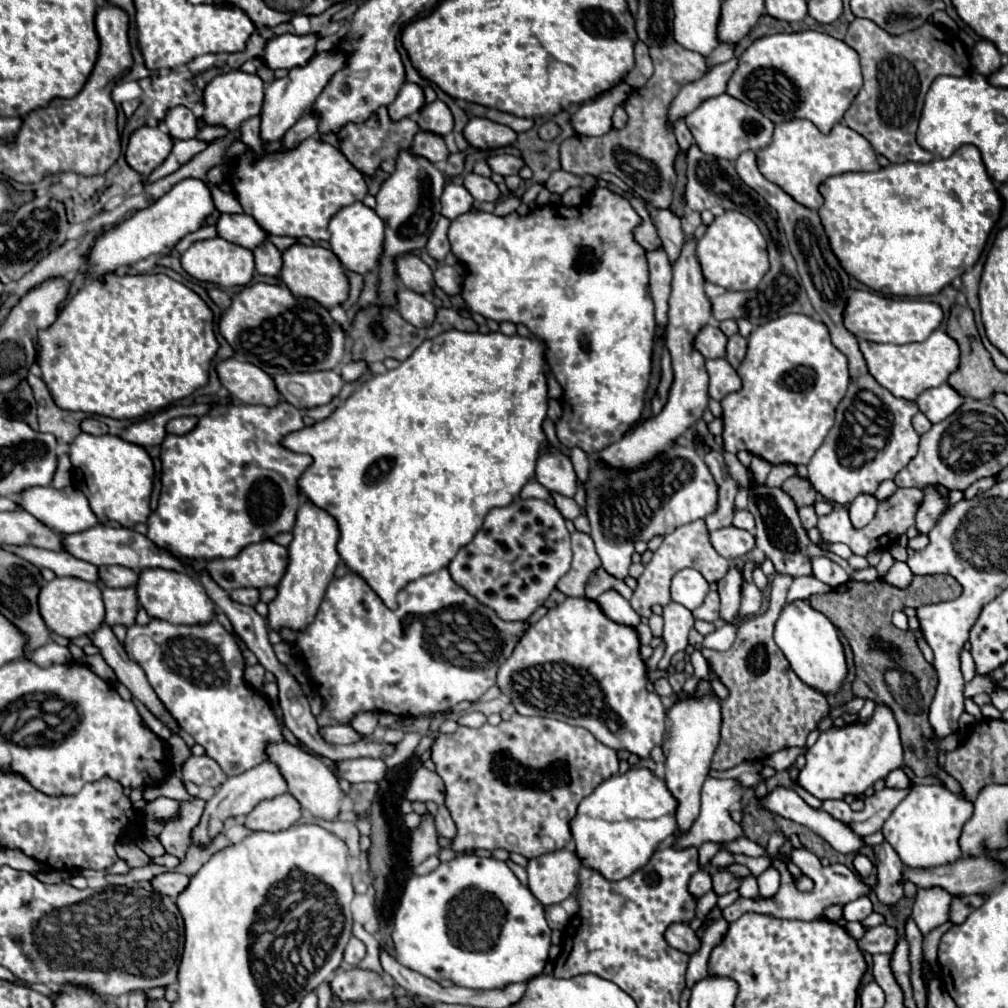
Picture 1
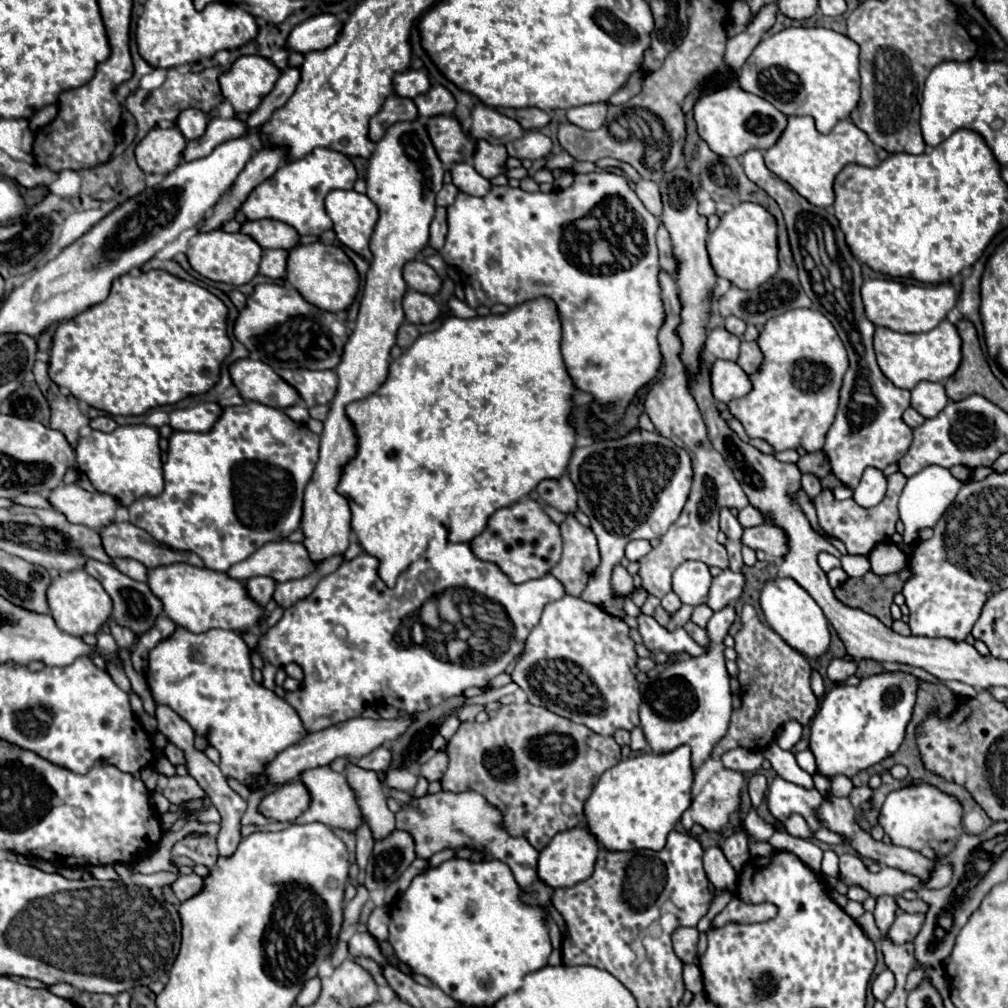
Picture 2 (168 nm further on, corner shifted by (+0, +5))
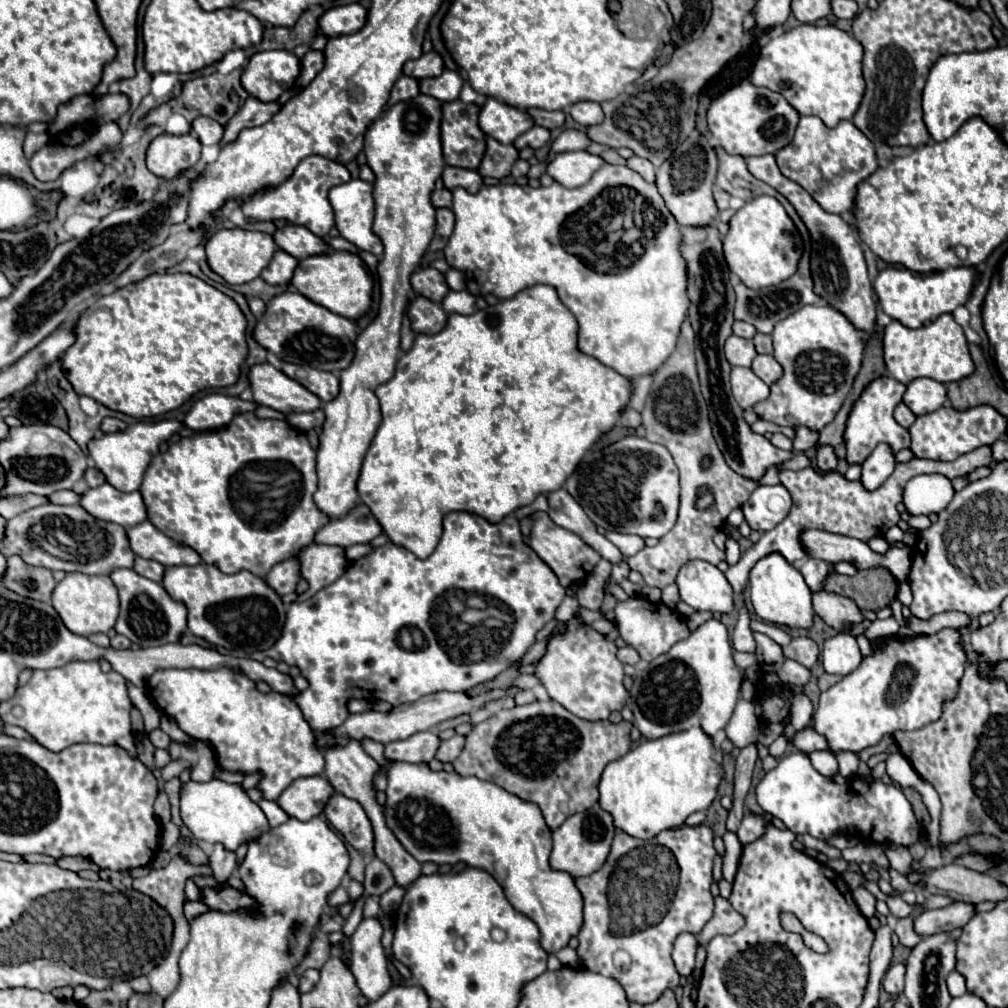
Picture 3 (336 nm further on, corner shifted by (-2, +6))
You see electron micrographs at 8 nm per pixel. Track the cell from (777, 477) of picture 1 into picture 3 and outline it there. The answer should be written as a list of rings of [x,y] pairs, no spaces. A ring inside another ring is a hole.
[[[798,426],[794,428],[796,436],[794,436],[794,450],[796,452],[806,452],[806,450],[812,450],[818,442],[818,432],[816,430],[810,430],[806,426]]]

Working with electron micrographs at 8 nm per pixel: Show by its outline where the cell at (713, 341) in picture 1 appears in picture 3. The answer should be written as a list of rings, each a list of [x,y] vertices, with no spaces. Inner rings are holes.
[[[730,336],[726,340],[726,358],[732,366],[744,366],[744,368],[750,368],[752,366],[752,360],[756,358],[756,350],[754,350],[754,344],[752,340],[744,340],[740,336]]]

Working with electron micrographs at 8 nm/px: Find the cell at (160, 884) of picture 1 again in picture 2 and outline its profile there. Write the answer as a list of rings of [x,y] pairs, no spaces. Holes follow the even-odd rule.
[[[190,873],[190,875],[180,875],[170,887],[180,901],[186,901],[188,897],[200,891],[200,885],[202,885],[202,877],[198,877],[196,873]]]

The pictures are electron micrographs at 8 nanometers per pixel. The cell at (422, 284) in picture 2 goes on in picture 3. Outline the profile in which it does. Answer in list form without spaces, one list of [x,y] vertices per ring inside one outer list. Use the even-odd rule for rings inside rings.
[[[422,268],[422,270],[414,272],[410,282],[412,282],[412,290],[418,296],[424,296],[436,304],[440,304],[444,300],[444,296],[450,292],[444,274],[440,274],[434,268]]]

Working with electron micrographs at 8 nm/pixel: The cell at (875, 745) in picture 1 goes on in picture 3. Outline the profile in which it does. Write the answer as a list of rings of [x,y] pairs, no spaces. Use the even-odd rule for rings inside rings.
[[[956,628],[928,636],[892,636],[878,644],[874,654],[866,656],[856,670],[820,694],[812,726],[828,738],[834,752],[860,752],[896,730],[928,726],[942,716],[944,704],[956,698],[966,666],[964,640]]]

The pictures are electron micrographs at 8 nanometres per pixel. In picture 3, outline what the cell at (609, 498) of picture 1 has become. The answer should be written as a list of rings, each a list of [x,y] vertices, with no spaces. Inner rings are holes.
[[[626,436],[620,442],[598,450],[596,454],[586,452],[586,456],[580,462],[580,468],[576,468],[570,480],[566,480],[564,488],[582,506],[582,510],[590,516],[590,520],[596,526],[602,526],[604,530],[638,534],[642,538],[646,536],[662,538],[666,532],[672,530],[678,516],[678,492],[680,492],[678,468],[664,446],[650,444],[646,438],[638,438],[638,436]]]

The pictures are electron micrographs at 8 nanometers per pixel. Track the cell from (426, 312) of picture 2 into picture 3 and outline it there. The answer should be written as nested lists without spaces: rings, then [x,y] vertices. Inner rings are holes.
[[[416,296],[412,300],[408,316],[416,334],[436,334],[446,326],[448,320],[448,314],[442,310],[442,306],[426,300],[424,296]]]

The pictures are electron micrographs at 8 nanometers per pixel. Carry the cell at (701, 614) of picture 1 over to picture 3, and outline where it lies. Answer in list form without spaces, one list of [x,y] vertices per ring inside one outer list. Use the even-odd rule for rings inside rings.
[[[980,446],[968,454],[958,456],[954,462],[936,462],[936,460],[922,460],[922,458],[912,458],[910,462],[904,464],[896,464],[896,470],[892,472],[892,476],[876,490],[866,490],[860,480],[850,482],[846,480],[840,472],[832,470],[832,472],[820,472],[816,468],[804,468],[798,472],[792,470],[780,470],[780,482],[786,484],[788,492],[794,498],[792,510],[790,514],[772,530],[762,532],[760,540],[756,544],[752,544],[750,550],[746,550],[746,554],[740,558],[740,562],[736,566],[730,566],[726,572],[726,578],[730,580],[732,588],[736,594],[744,592],[744,586],[748,582],[748,572],[754,566],[754,560],[760,560],[762,556],[766,556],[766,552],[782,552],[782,556],[792,564],[800,558],[806,558],[806,550],[800,544],[800,534],[804,530],[810,528],[818,528],[818,530],[826,530],[826,532],[838,532],[850,538],[858,538],[858,540],[870,540],[874,536],[884,536],[888,528],[896,526],[900,522],[900,512],[898,512],[898,504],[902,502],[902,492],[904,486],[910,478],[918,476],[918,474],[942,474],[950,480],[954,480],[956,476],[964,476],[970,474],[972,470],[980,468],[980,466],[992,466],[992,448],[990,446]]]

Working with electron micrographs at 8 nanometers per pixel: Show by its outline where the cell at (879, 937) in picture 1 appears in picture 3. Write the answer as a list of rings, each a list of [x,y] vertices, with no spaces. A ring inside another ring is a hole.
[[[954,902],[946,908],[938,908],[938,910],[926,910],[922,912],[916,922],[914,928],[918,934],[940,934],[940,932],[950,932],[954,928],[962,928],[964,924],[968,924],[968,920],[976,914],[974,904],[968,902]]]

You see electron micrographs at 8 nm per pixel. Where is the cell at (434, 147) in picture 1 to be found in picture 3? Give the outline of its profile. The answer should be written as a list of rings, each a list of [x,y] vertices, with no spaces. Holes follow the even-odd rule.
[[[460,98],[442,104],[442,150],[448,166],[478,170],[486,136],[478,126],[478,104],[464,104]]]

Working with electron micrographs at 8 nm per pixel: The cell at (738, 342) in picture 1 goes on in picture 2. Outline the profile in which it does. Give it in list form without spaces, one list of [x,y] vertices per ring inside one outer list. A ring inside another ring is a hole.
[[[742,341],[740,343],[740,355],[738,355],[738,365],[746,371],[746,373],[754,373],[760,367],[762,361],[762,353],[758,349],[758,345],[754,341]]]

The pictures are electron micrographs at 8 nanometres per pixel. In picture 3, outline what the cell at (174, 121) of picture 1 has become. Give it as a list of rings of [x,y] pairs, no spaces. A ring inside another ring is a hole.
[[[200,116],[198,120],[192,122],[192,134],[204,144],[204,146],[212,146],[218,144],[222,140],[224,134],[224,126],[220,126],[216,120]]]

